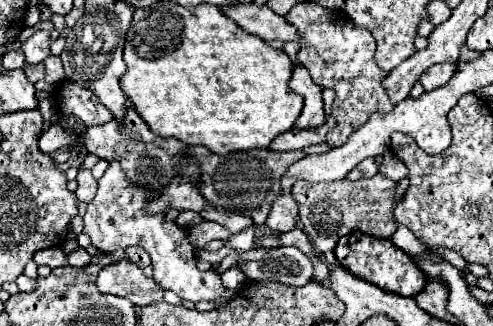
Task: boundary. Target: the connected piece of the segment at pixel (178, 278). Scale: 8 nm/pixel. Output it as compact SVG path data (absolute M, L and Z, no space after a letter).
M110 163L102 179L98 179L98 191L96 197L88 203L86 215L84 215L84 233L92 239L92 245L98 245L100 251L112 253L118 249L126 249L130 245L140 245L148 255L152 255L152 267L154 267L154 281L180 295L188 301L210 301L216 309L228 305L232 297L236 297L236 291L226 289L220 281L220 275L214 271L200 271L196 267L194 259L194 247L186 241L188 229L178 227L174 221L164 221L164 213L144 217L142 205L158 197L160 193L150 193L136 189L126 175L122 173L118 163Z

